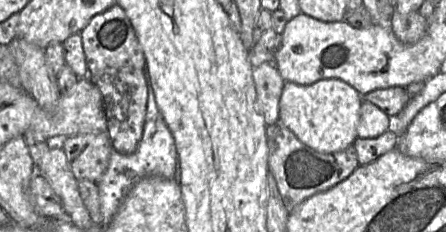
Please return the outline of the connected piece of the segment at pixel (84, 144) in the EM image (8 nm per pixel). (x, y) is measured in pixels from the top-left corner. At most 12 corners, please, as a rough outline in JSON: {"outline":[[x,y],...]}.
{"outline":[[107,132],[59,141],[77,180],[97,183],[113,150]]}

